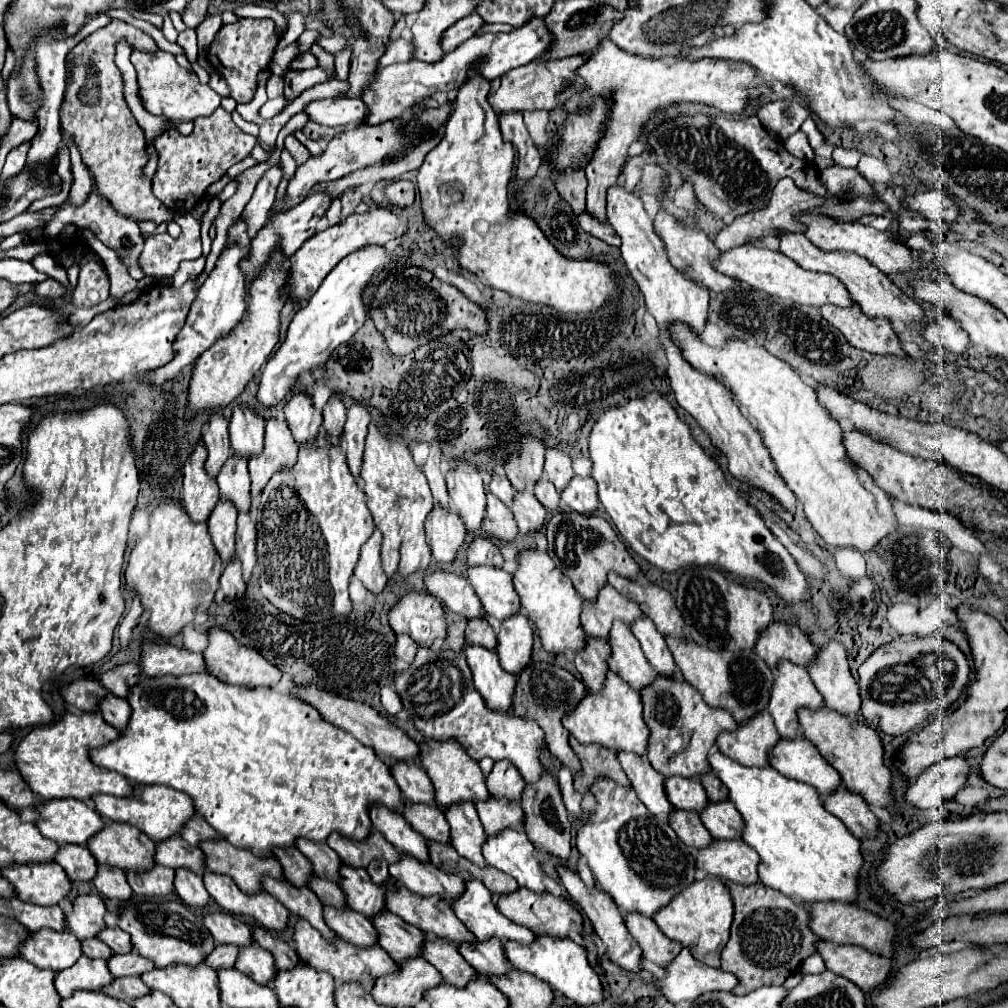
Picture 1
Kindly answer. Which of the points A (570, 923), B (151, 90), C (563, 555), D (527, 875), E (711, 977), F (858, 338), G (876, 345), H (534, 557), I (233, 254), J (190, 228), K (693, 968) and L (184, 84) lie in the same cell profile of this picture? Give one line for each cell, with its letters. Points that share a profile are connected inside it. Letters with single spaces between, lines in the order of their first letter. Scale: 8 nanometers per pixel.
A
B L
C
D
E K
F G
H
I
J

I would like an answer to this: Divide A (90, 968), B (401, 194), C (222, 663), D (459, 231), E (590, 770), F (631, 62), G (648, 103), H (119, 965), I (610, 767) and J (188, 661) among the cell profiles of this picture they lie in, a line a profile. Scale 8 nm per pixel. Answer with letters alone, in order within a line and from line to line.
A
B
C
D
E I
F G
H
J

